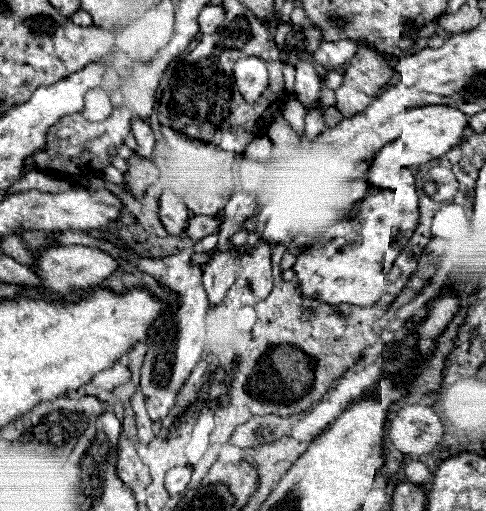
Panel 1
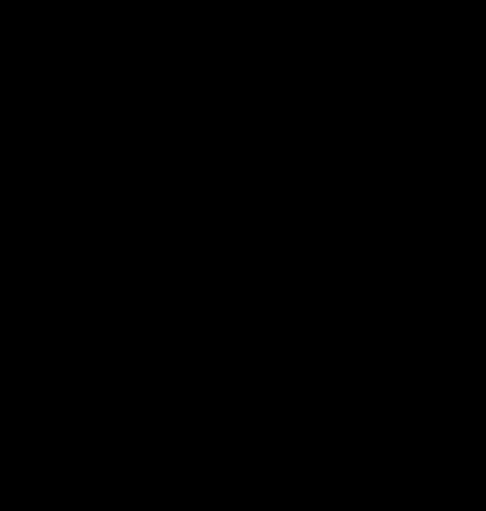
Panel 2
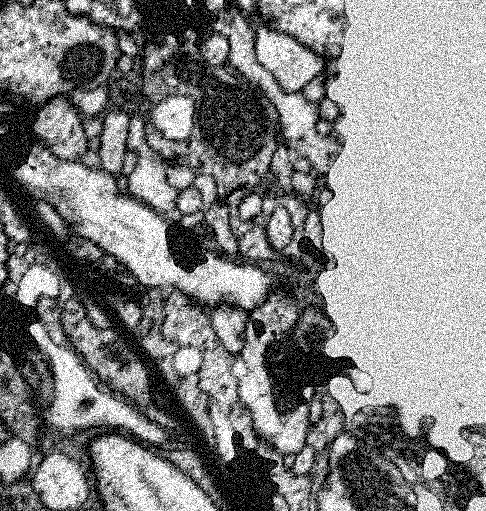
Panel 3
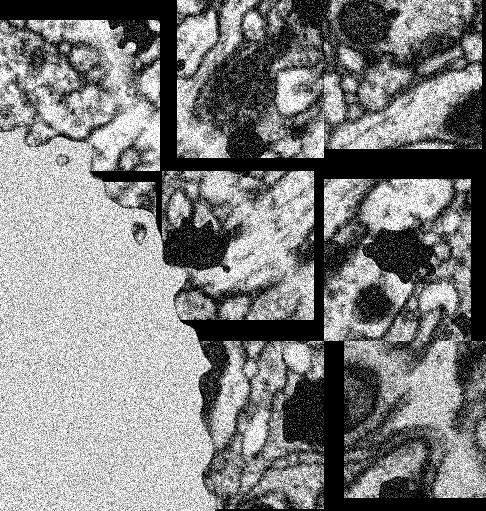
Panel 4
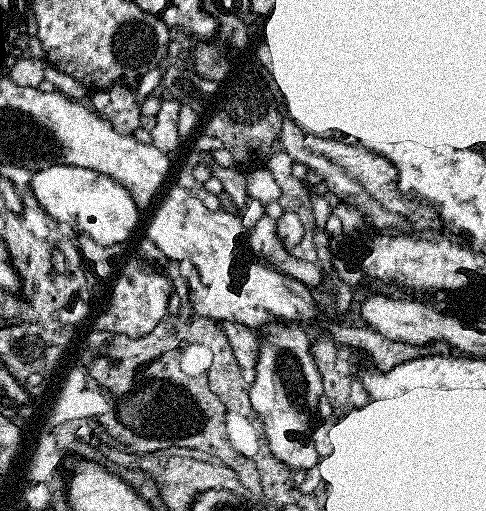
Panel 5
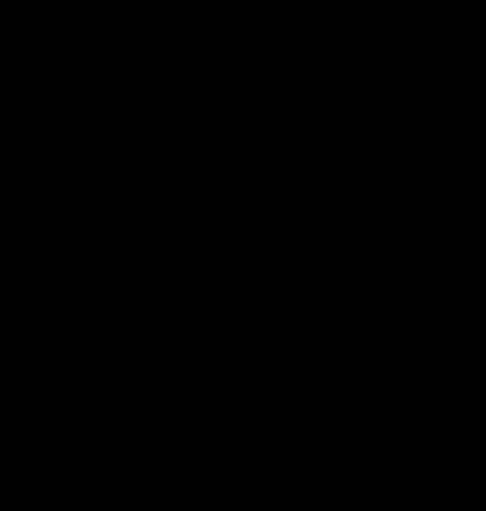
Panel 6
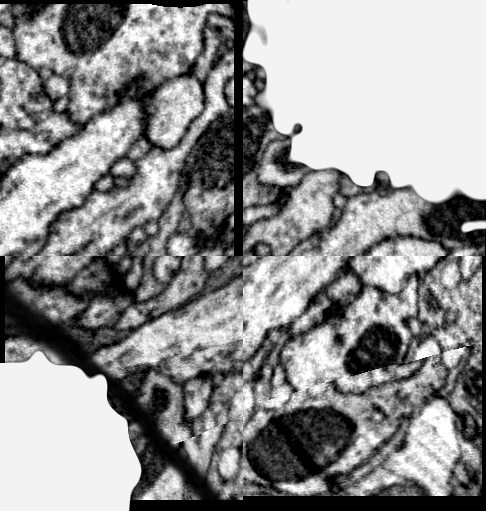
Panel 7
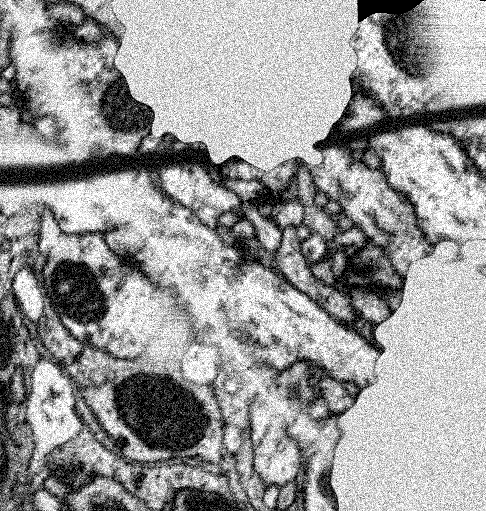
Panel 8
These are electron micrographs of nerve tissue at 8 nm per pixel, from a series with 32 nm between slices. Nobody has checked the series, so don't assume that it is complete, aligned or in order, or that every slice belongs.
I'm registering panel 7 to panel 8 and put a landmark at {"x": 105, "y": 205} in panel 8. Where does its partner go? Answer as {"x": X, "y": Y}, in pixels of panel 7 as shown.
{"x": 365, "y": 259}

